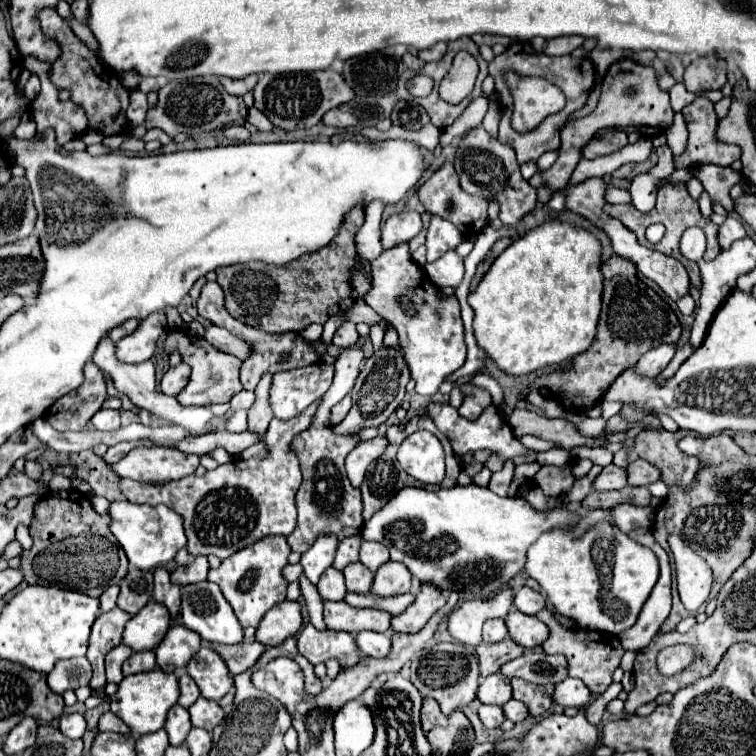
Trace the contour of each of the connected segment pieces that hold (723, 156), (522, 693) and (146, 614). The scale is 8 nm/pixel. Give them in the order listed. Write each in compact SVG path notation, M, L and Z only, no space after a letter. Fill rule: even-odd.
M696 97L690 105L682 109L686 127L688 127L688 145L682 155L674 157L676 169L690 169L700 165L732 165L740 159L738 145L726 145L716 141L716 123L718 115L714 103L706 97Z
M512 679L512 689L514 689L514 699L522 701L528 705L528 711L532 717L544 715L550 705L552 705L552 691L554 685L532 685L522 679Z
M148 603L144 611L136 613L124 629L124 643L132 647L134 651L146 651L156 649L160 641L164 639L166 631L170 627L170 615L168 609L162 603Z

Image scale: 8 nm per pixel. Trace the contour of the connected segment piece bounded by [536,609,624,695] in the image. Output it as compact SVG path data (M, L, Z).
M542 609L536 615L540 621L544 621L550 629L550 637L542 643L544 653L562 653L568 659L568 675L582 679L588 689L594 695L602 695L608 685L612 683L612 671L620 665L620 659L624 655L624 647L620 647L618 637L610 637L596 631L584 631L584 629L568 629L558 623L554 609Z

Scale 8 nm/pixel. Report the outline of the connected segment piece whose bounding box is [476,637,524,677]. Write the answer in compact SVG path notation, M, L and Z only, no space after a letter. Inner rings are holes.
M506 637L500 643L492 643L492 645L480 643L476 647L476 651L478 651L478 659L480 659L482 677L498 673L504 663L508 663L524 653L524 649L518 643L514 643L510 637Z

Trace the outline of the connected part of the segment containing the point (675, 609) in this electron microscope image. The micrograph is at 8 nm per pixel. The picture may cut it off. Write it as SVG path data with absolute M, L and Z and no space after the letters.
M676 589L672 591L672 597L674 597L674 601L672 601L672 611L670 611L668 619L664 621L664 625L660 627L660 631L662 631L662 633L672 631L672 629L674 629L674 625L676 625L678 621L682 621L682 619L686 619L686 617L690 617L690 615L692 615L692 613L682 605L682 601L680 601L680 597L678 597L678 591L676 591Z

